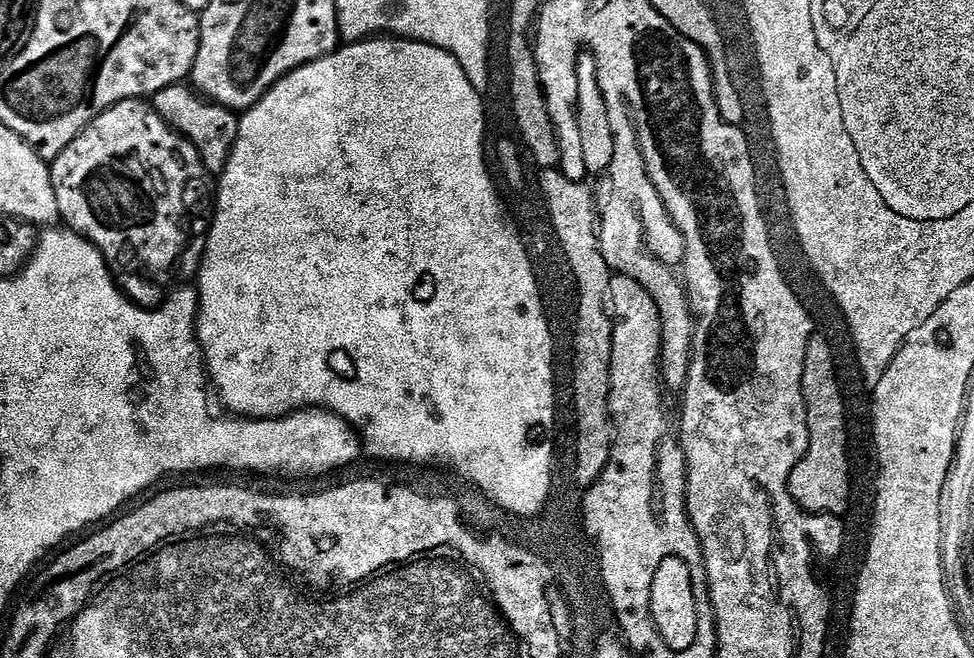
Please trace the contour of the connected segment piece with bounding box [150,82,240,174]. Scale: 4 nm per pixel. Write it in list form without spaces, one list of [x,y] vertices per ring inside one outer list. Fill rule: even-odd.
[[[184,82],[166,86],[166,90],[151,97],[150,107],[196,147],[208,173],[223,174],[228,168],[228,159],[232,157],[232,147],[236,144],[236,135],[240,129],[240,116],[237,113],[207,98],[201,98],[195,87]]]

